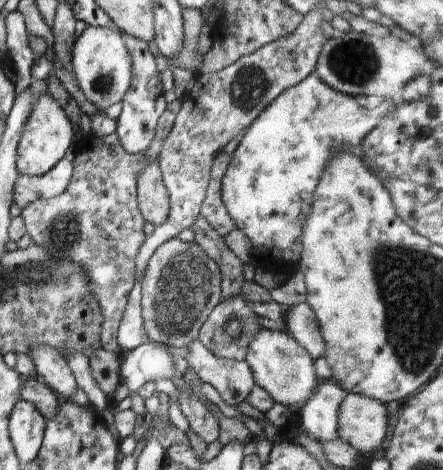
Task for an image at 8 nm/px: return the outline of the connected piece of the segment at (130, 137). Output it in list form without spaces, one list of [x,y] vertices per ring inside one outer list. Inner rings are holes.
[[[122,33],[122,40],[126,42],[126,50],[132,58],[132,80],[130,88],[122,100],[122,112],[116,120],[116,134],[119,136],[120,144],[126,152],[136,154],[144,152],[154,138],[156,125],[160,116],[164,114],[167,103],[164,100],[164,86],[158,68],[156,68],[155,56],[150,52],[147,42]]]

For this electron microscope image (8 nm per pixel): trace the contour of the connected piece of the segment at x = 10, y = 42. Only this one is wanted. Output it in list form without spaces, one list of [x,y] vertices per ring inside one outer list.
[[[12,11],[6,15],[7,55],[14,66],[18,81],[15,84],[15,94],[18,96],[32,83],[31,70],[36,64],[38,56],[29,46],[28,31],[25,20],[20,11]]]

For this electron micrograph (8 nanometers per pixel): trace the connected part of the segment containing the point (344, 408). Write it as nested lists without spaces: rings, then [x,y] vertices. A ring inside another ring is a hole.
[[[347,393],[339,406],[338,434],[358,452],[366,453],[387,442],[388,411],[379,400]]]

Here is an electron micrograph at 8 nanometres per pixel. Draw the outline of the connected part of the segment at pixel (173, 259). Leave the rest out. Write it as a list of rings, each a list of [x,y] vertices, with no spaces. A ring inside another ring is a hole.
[[[174,237],[162,243],[149,258],[141,280],[141,313],[152,342],[168,347],[188,346],[221,300],[221,272],[214,259],[192,242]]]

